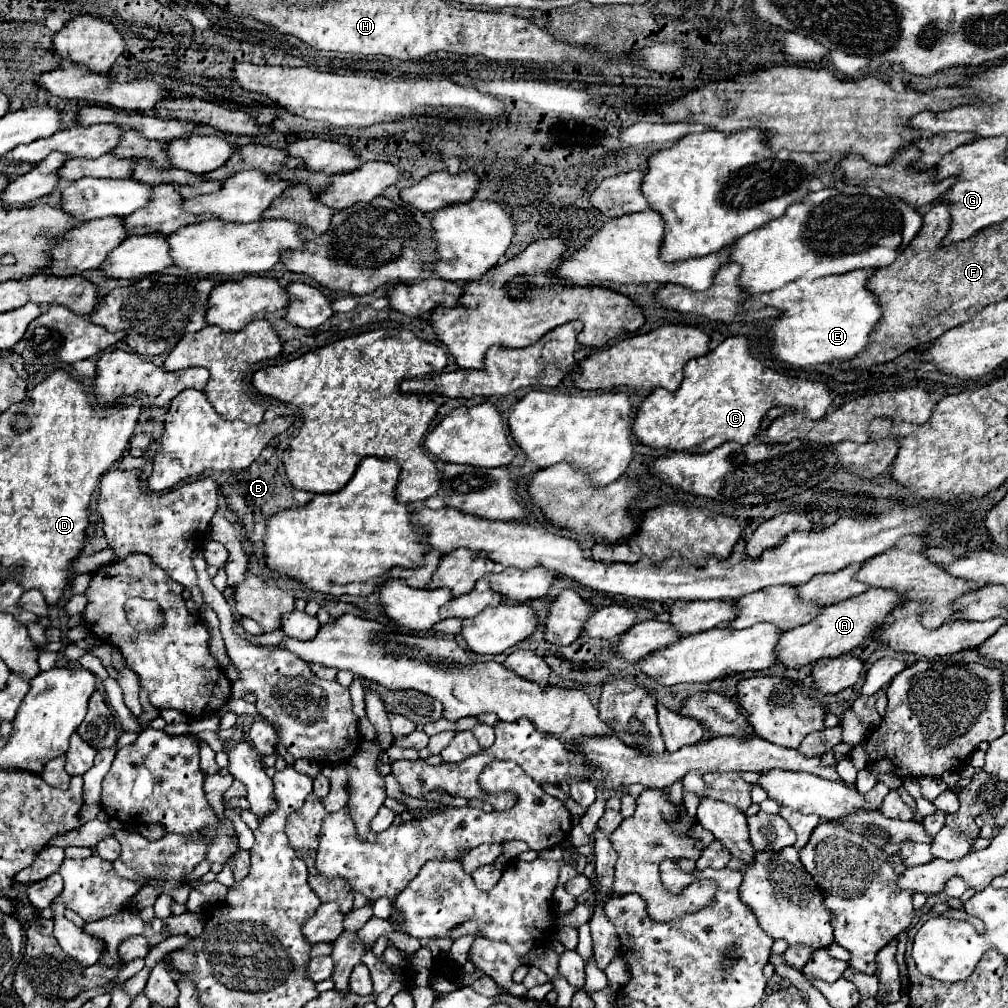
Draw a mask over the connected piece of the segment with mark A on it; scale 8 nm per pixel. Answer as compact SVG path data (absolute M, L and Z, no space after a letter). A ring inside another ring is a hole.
M868 589L862 595L822 607L818 617L814 617L810 623L782 633L778 641L778 663L788 669L800 669L804 665L816 663L822 657L834 659L850 653L854 647L870 639L874 625L884 621L884 617L898 605L898 601L898 595L890 589Z

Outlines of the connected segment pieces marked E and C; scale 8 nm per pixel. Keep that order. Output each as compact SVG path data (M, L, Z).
M850 271L844 275L832 275L832 277L820 277L814 281L808 279L798 279L794 283L788 283L782 289L774 289L774 291L766 291L766 293L756 293L750 295L744 301L744 307L747 310L761 309L764 307L774 307L780 311L780 317L774 321L774 325L770 325L768 329L768 347L772 351L772 355L778 361L796 365L796 367L808 367L808 365L818 365L818 363L832 363L832 361L848 361L852 357L856 357L858 353L862 353L868 345L868 337L874 329L874 325L880 321L882 311L878 309L878 303L874 299L874 295L866 289L866 283L870 279L874 271Z
M728 337L708 355L690 359L684 367L684 381L674 393L654 389L642 401L632 433L642 445L654 449L708 453L726 441L746 445L758 433L762 417L778 405L820 419L832 405L832 397L824 383L776 373L750 355L744 337Z

